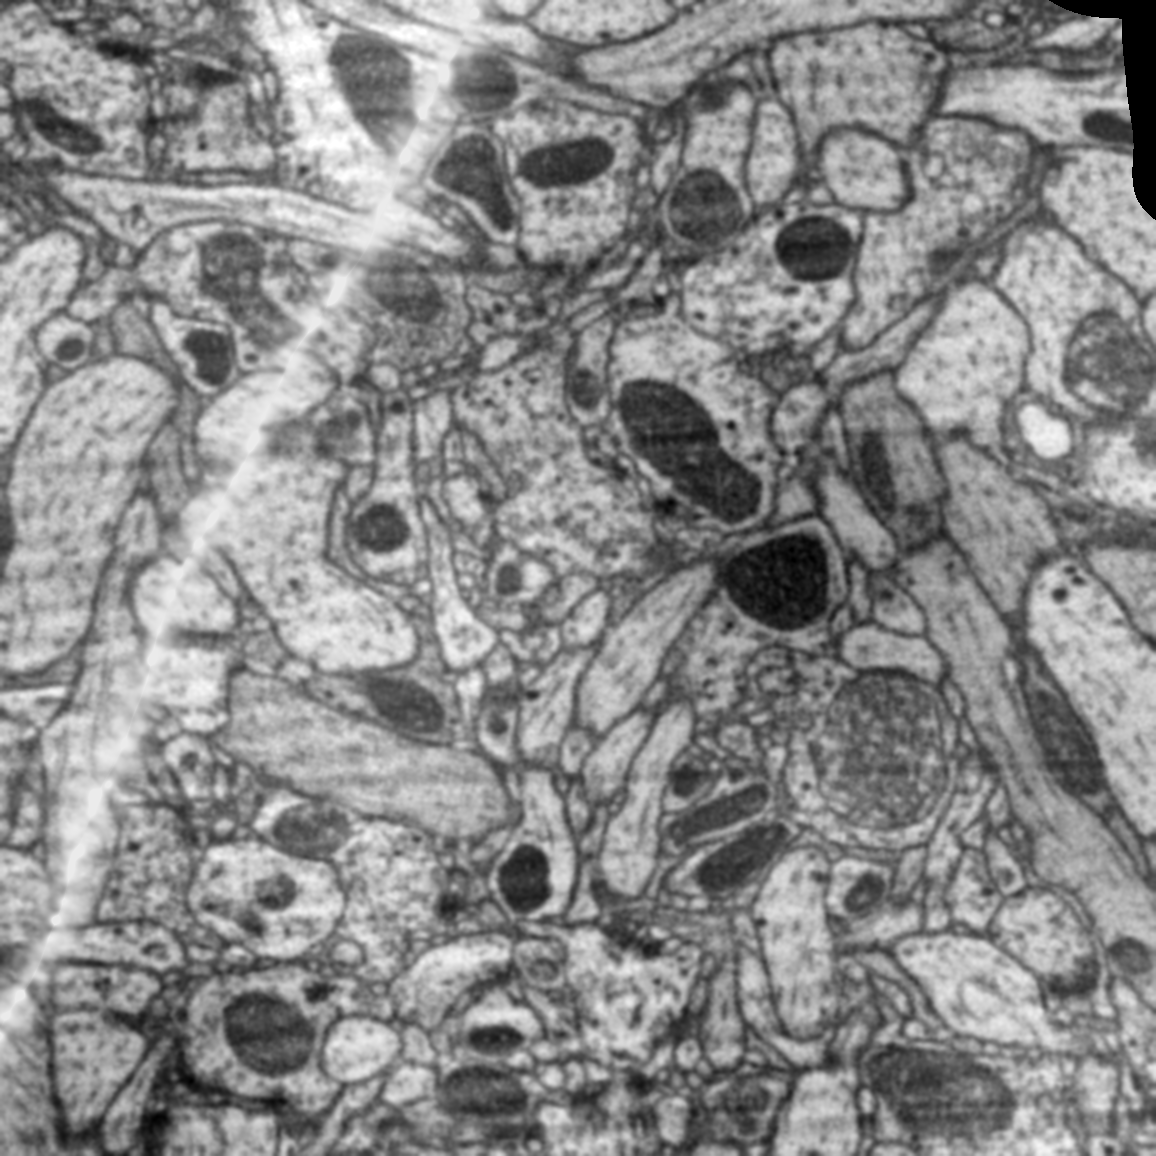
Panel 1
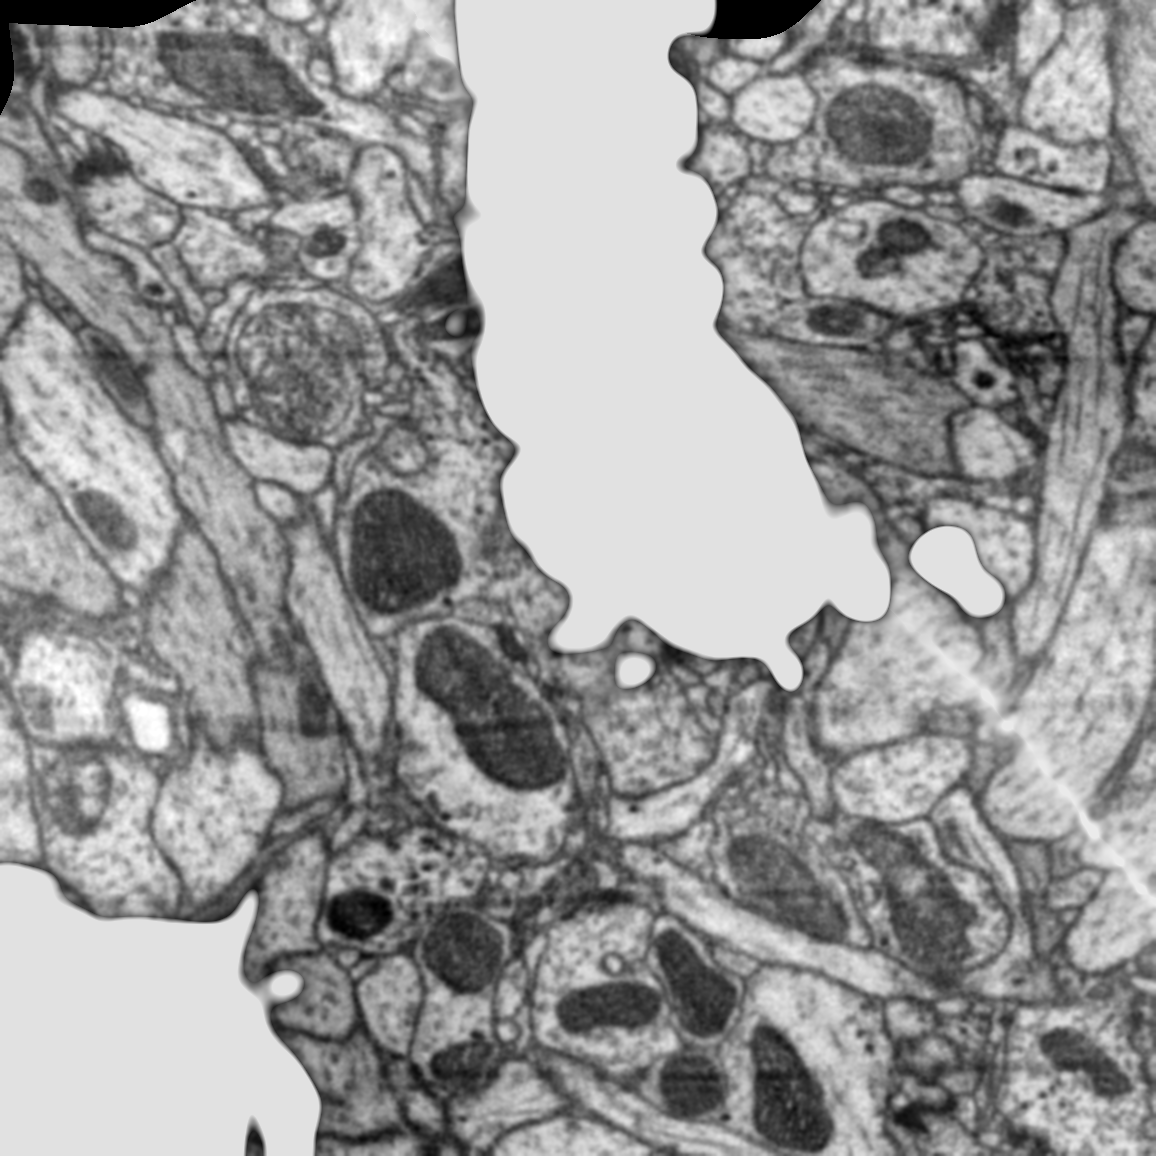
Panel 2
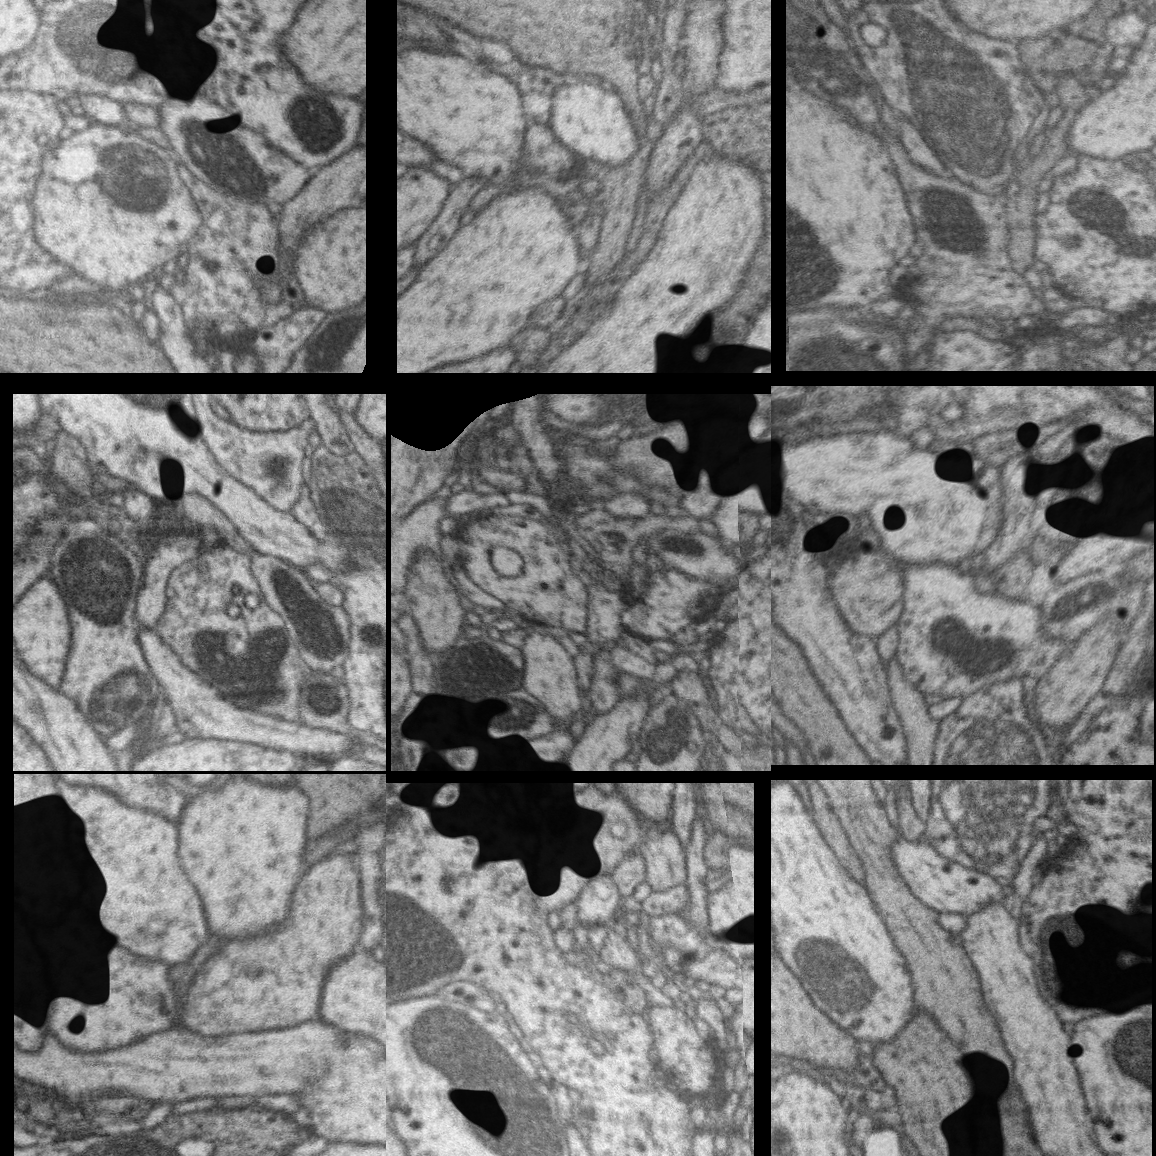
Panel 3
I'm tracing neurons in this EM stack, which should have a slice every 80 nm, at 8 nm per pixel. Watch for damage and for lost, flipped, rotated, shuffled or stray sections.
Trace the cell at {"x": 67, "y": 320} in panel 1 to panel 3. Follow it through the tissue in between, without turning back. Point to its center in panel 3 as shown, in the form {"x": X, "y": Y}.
{"x": 1129, "y": 28}

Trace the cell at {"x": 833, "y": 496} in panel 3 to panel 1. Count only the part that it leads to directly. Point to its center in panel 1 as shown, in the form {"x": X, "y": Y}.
{"x": 978, "y": 991}

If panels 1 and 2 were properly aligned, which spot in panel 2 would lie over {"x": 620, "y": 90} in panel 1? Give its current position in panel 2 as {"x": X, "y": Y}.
{"x": 552, "y": 1073}

